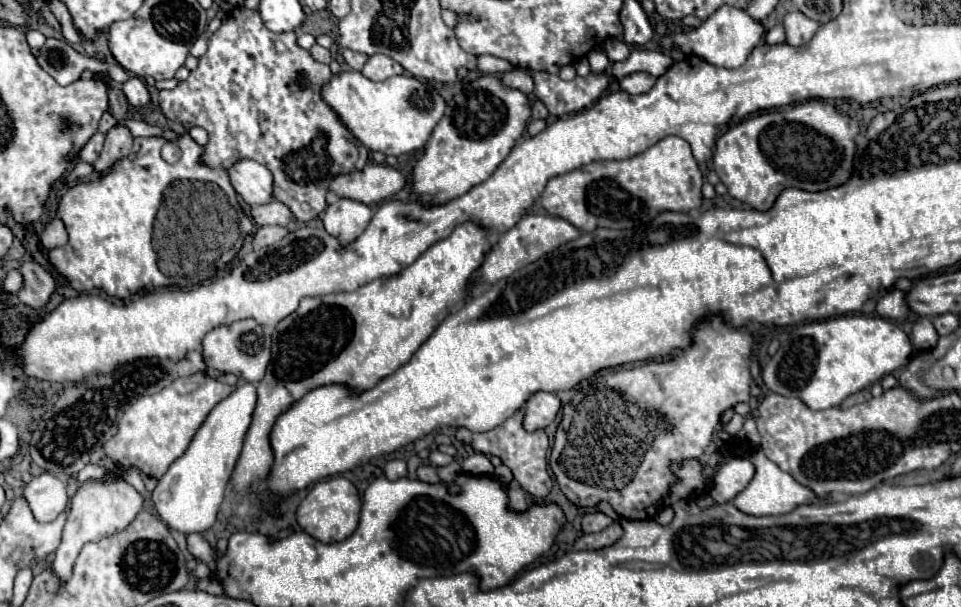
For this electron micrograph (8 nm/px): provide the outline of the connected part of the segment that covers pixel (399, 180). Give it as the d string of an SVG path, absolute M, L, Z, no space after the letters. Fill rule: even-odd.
M370 162L364 170L336 176L330 182L330 192L342 198L352 198L364 204L376 204L394 196L406 184L406 178L392 166Z

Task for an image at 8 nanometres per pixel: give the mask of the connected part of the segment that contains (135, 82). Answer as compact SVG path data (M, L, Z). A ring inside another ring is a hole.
M130 76L130 80L122 84L122 92L126 94L128 102L136 108L144 108L150 104L150 92L148 92L144 80L140 80L136 76Z

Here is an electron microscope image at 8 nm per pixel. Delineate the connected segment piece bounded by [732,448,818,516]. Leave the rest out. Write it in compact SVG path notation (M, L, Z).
M754 448L750 454L752 464L756 466L756 474L750 480L750 484L732 500L732 504L752 516L778 516L778 514L786 514L792 512L798 504L806 504L806 502L818 502L818 498L802 484L798 484L790 474L782 472L774 462L770 462L760 448Z

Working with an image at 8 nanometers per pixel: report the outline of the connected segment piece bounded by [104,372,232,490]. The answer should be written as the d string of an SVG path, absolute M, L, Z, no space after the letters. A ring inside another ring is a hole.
M198 372L188 378L178 378L162 392L140 396L126 410L118 422L118 432L104 444L104 452L110 460L128 464L128 468L138 470L148 490L164 476L168 466L184 454L192 436L208 416L208 412L232 392L232 386L208 378L204 372Z

